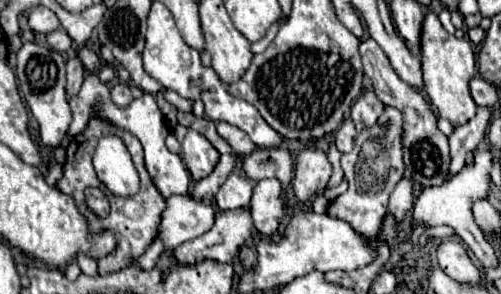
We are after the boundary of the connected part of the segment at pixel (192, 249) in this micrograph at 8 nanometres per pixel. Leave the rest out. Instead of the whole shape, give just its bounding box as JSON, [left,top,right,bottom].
[174,208,250,264]

